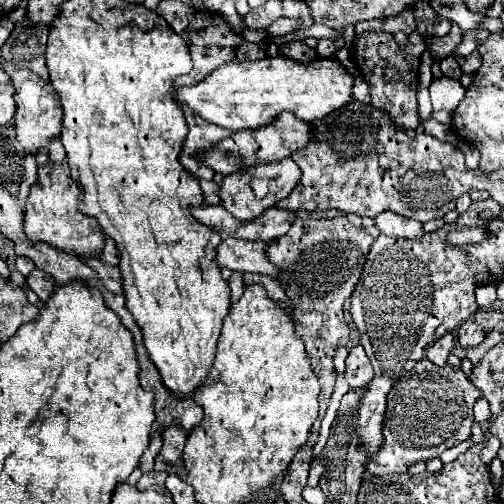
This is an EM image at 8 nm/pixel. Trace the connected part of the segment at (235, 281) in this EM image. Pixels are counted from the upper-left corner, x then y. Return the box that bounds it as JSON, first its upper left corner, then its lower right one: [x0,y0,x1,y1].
[228,274,244,302]

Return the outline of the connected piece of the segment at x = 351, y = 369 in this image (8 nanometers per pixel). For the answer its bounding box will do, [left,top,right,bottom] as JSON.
[344,344,374,388]

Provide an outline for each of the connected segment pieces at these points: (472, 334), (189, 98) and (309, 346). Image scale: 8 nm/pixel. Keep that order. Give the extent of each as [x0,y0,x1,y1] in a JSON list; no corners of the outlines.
[[456,320,484,348],[174,54,352,130],[266,216,374,416]]

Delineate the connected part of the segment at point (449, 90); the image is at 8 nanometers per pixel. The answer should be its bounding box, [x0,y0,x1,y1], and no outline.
[430,76,464,112]

